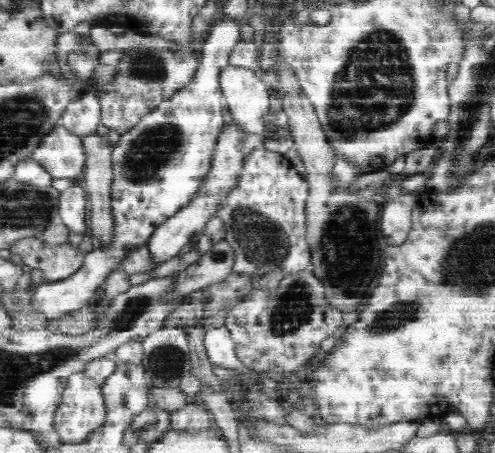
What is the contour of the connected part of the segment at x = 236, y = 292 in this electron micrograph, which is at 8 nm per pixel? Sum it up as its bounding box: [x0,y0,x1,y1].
[202,273,255,330]

